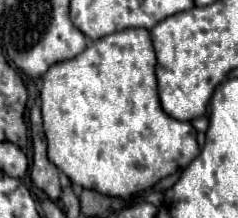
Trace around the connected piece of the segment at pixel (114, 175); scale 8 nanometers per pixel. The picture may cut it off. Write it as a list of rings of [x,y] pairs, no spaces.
[[[124,29],[94,41],[92,47],[84,49],[78,57],[52,65],[42,77],[44,87],[40,91],[40,101],[48,157],[72,183],[108,197],[130,199],[132,195],[154,187],[164,177],[184,169],[198,157],[200,147],[192,123],[172,119],[160,107],[155,67],[156,55],[150,33],[146,29]]]

